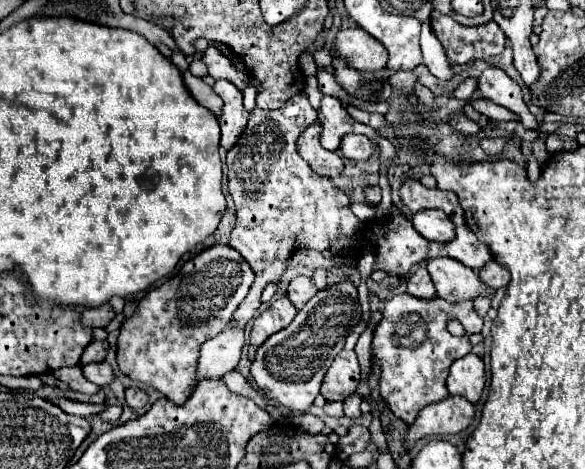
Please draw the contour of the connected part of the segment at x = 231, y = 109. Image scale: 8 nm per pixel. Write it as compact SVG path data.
M215 80L213 90L223 100L221 114L217 114L217 122L221 124L221 148L229 150L241 136L249 112L243 106L243 94L235 84L229 84L229 80Z

